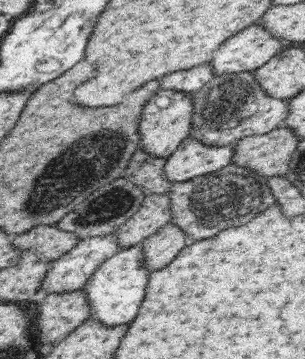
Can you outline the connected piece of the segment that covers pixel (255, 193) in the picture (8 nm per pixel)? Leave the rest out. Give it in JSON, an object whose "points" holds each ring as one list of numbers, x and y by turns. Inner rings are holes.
{"points":[[232,162,227,167,213,171,211,175,174,183,169,191,173,202,173,222,181,224,191,240,207,239,228,227,249,223,254,216,278,203,273,188,269,186,269,179,257,167]]}

